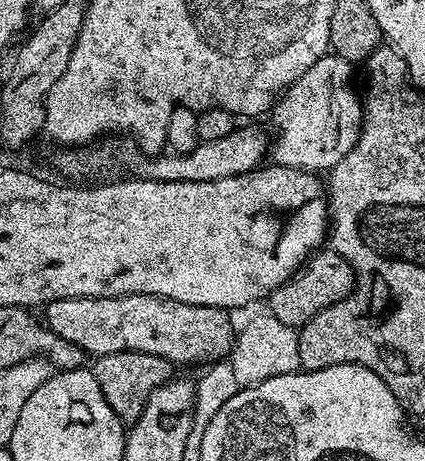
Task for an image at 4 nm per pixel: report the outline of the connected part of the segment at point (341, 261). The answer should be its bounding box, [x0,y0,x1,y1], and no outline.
[268,249,354,329]

